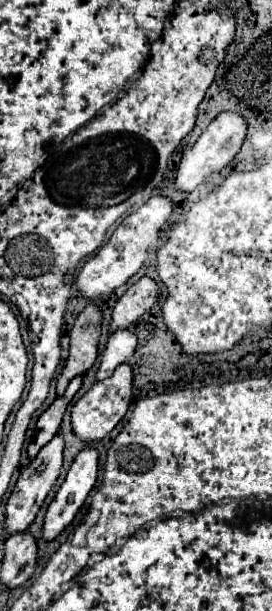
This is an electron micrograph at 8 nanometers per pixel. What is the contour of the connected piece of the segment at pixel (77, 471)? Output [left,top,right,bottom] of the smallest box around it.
[42,449,98,541]

